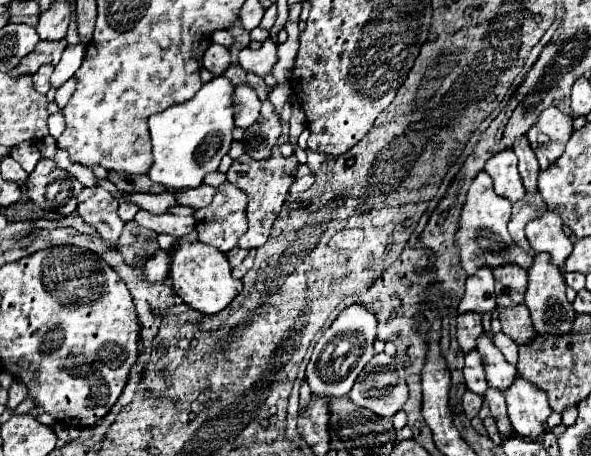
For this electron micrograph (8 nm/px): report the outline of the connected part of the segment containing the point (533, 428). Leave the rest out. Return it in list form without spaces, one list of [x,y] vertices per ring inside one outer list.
[[[516,376],[514,384],[504,392],[504,396],[514,432],[538,440],[546,428],[546,418],[552,414],[546,392],[538,390],[538,386],[532,382],[526,382],[526,378]]]

